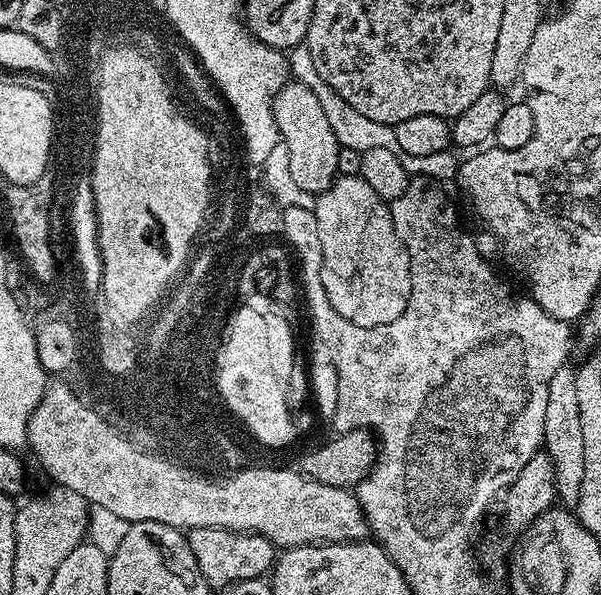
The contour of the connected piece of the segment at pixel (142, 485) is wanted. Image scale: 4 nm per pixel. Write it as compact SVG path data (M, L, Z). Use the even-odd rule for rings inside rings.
M57 383L48 384L41 403L37 403L29 419L27 445L35 452L36 459L52 477L50 480L54 484L69 491L77 491L77 495L84 497L92 506L105 507L105 511L113 511L121 515L121 519L132 523L156 521L184 531L213 527L260 533L283 549L292 549L294 545L362 541L369 533L367 514L359 506L359 498L352 490L317 483L298 468L268 467L264 472L245 473L237 470L230 475L206 475L203 478L188 476L188 473L178 472L173 462L156 460L153 452L137 449L135 443L121 441L99 417L83 409L71 393Z

